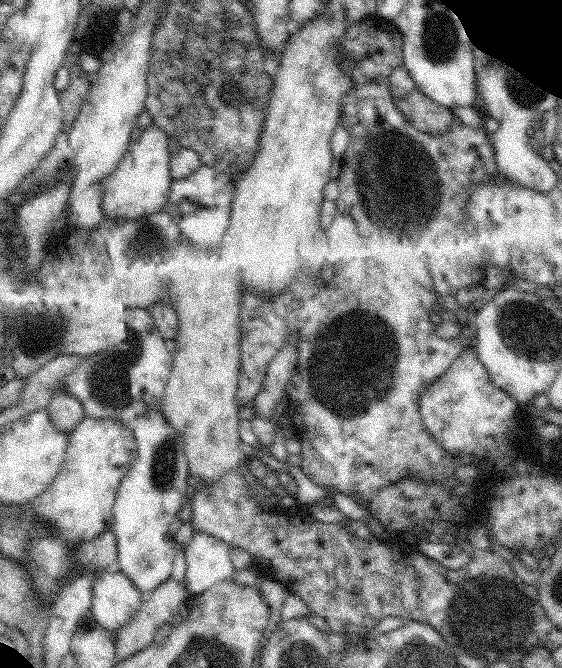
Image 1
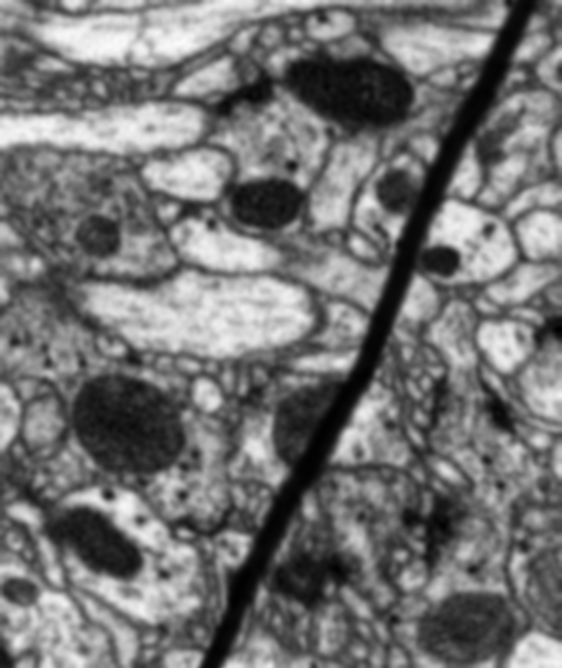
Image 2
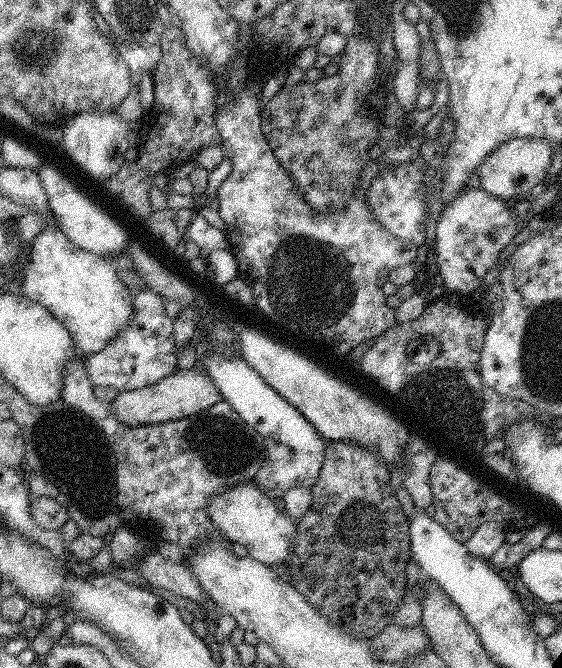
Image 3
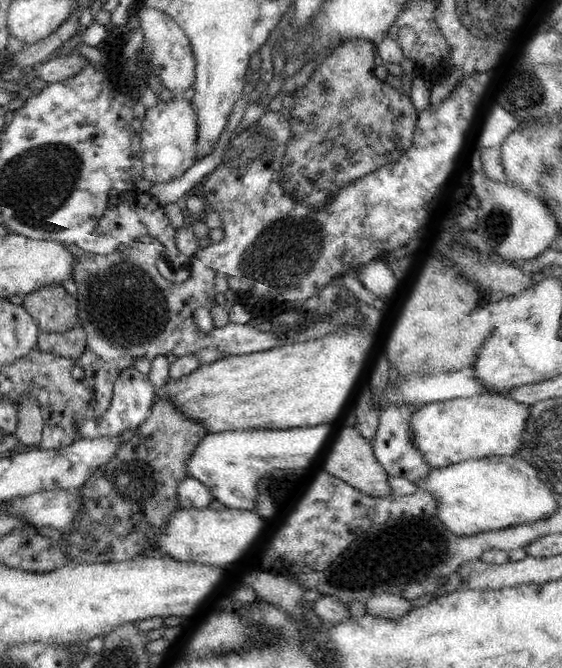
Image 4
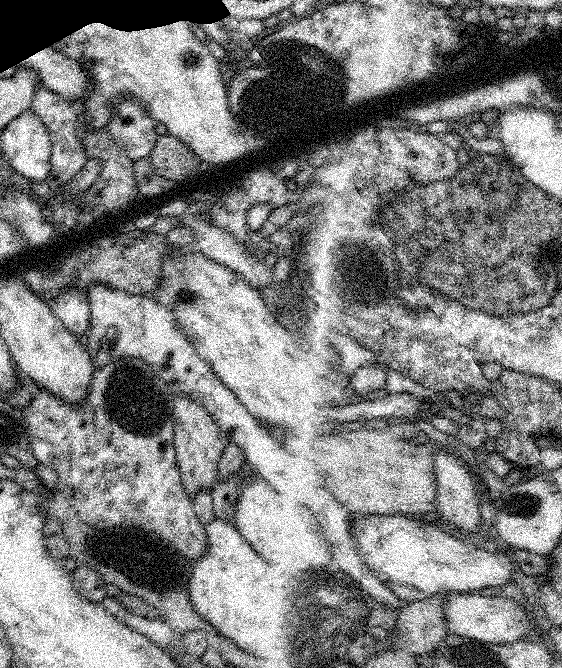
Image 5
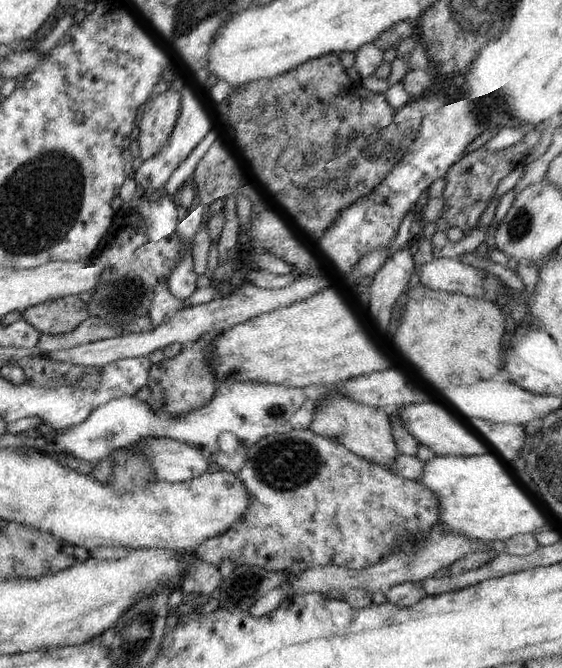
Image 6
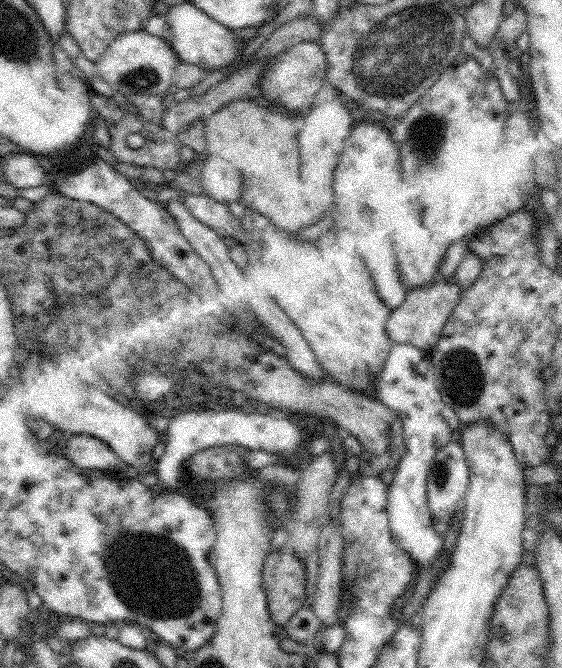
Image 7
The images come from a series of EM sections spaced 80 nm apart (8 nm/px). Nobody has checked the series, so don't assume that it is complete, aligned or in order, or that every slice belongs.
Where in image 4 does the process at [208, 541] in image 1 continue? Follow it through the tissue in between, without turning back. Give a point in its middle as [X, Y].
[516, 223]

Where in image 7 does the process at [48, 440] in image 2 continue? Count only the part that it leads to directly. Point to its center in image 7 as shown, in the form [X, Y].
[285, 580]

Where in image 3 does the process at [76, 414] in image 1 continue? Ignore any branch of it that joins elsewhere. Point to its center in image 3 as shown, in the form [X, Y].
[167, 473]

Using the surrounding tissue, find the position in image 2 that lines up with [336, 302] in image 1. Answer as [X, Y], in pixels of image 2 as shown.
[275, 391]

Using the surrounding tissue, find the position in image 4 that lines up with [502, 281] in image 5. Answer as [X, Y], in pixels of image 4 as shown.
[382, 130]

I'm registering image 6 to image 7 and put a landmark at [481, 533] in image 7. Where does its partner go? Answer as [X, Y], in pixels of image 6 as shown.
[111, 503]

